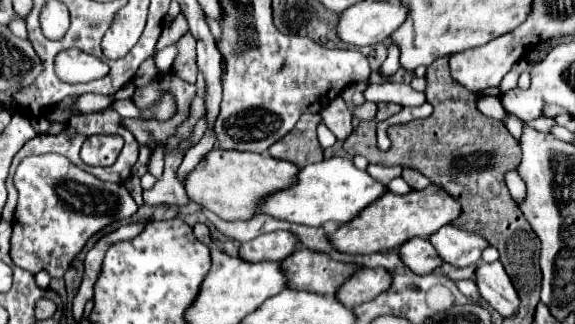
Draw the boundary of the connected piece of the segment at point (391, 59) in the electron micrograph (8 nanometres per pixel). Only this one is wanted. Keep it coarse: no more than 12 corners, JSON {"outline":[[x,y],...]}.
{"outline":[[391,45],[381,65],[381,79],[391,79],[399,71],[399,49]]}

